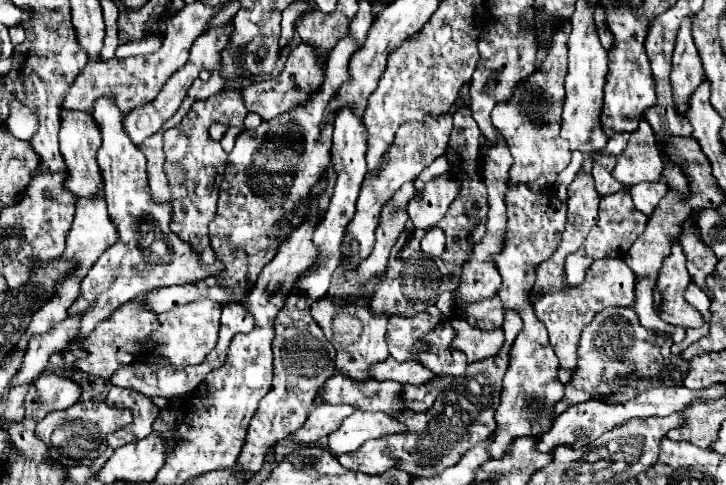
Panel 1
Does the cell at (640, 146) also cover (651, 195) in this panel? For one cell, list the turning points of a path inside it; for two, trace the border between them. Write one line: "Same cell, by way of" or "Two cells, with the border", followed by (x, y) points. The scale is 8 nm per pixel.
Two cells, with the border (628, 188), (637, 186), (638, 184), (644, 182), (659, 182), (660, 180), (662, 180)

